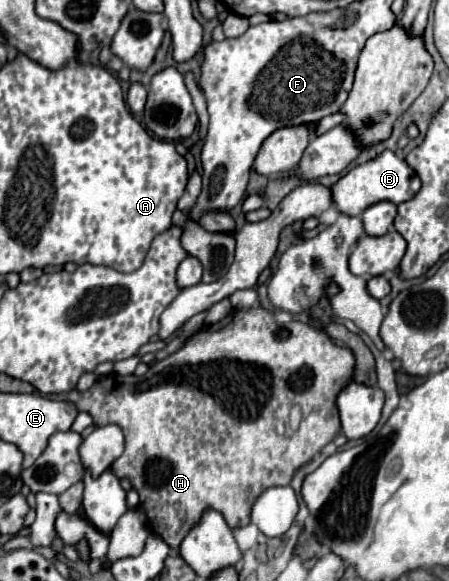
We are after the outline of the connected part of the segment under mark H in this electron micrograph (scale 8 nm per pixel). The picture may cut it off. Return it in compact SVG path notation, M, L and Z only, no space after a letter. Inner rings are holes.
M264 308L232 310L222 322L198 330L172 356L150 364L142 378L110 374L86 392L70 390L70 402L92 414L96 424L114 422L122 428L126 450L114 462L112 472L132 482L140 494L148 528L176 548L206 508L218 510L230 528L246 526L250 508L264 490L290 484L294 472L336 438L342 428L336 398L352 382L354 366L356 360L350 348L334 344L326 332L310 324L296 320L276 324ZM292 404L302 404L306 414L302 414L298 430L290 432L288 414Z

